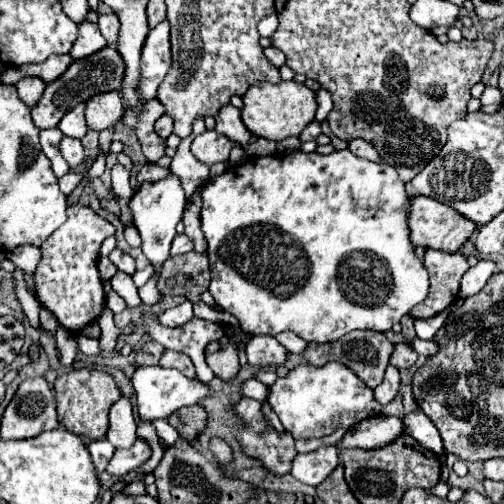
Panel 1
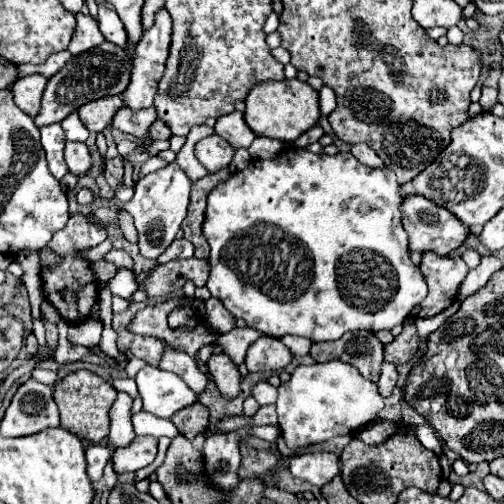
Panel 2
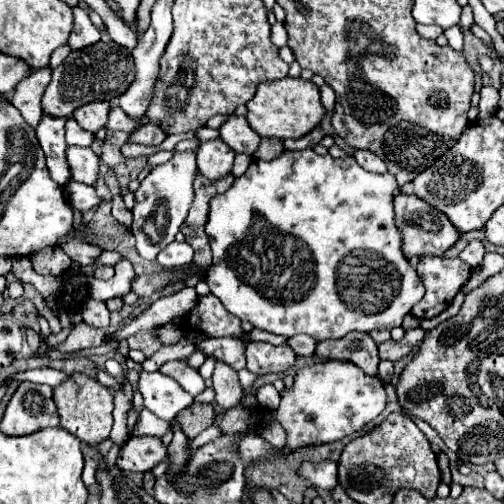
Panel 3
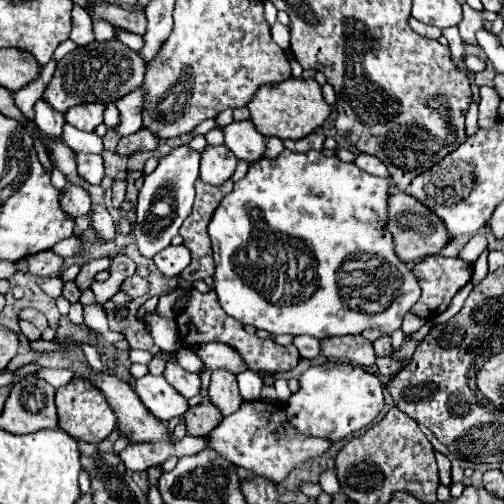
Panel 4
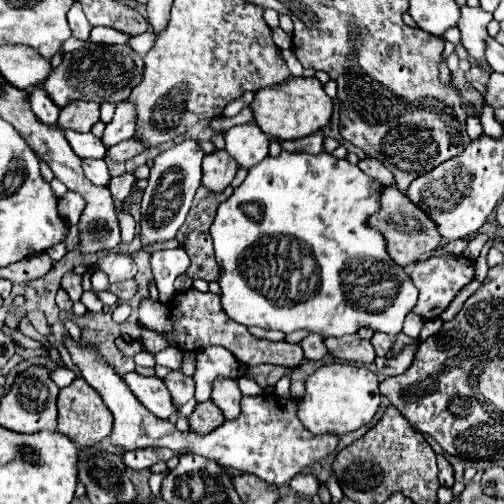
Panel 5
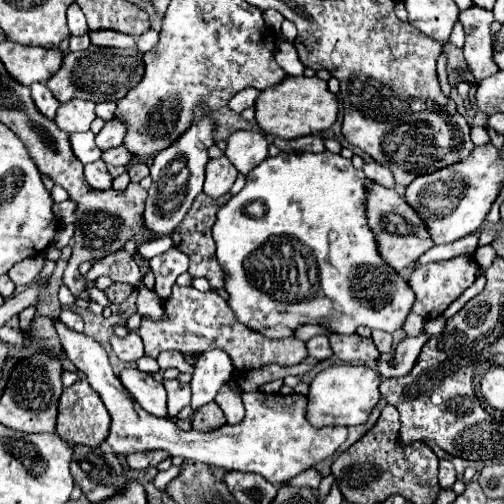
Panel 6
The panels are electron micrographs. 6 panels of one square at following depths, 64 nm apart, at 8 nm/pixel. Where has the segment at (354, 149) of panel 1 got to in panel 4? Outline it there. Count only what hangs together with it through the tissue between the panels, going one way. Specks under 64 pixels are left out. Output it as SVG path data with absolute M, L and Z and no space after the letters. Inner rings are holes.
M358 154L356 166L360 166L364 172L372 174L372 176L380 176L380 178L390 178L390 172L386 170L386 166L376 158L376 156L370 156L370 154Z

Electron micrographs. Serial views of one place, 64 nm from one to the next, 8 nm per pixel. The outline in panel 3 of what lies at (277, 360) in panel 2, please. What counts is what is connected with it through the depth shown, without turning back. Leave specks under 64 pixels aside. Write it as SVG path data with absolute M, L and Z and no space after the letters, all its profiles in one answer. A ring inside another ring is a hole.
M246 342L246 368L258 376L270 372L286 372L294 366L296 358L296 352L288 344L272 346L268 342Z

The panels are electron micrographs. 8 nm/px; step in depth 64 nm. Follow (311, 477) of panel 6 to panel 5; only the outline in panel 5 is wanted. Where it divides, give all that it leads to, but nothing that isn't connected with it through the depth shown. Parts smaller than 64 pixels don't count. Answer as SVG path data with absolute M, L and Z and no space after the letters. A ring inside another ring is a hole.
M298 474L298 476L294 476L294 478L290 480L290 486L292 486L292 490L298 492L298 494L314 496L314 494L318 492L320 482L318 482L318 478L312 476L312 474Z

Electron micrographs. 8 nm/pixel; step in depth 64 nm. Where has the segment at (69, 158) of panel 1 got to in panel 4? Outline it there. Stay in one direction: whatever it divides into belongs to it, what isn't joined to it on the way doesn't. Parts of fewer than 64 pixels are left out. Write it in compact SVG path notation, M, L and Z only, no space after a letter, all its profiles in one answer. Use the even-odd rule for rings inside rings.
M76 154L76 162L78 162L78 170L80 176L84 180L88 180L90 184L100 184L104 178L104 160L102 156L84 156L84 154Z

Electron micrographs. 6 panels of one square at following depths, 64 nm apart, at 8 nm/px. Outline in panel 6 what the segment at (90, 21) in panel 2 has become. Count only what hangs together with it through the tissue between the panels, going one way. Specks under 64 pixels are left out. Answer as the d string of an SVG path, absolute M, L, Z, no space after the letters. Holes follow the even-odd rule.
M72 4L68 8L68 28L72 32L72 36L80 36L80 34L86 34L88 32L88 26L86 26L86 18L80 10L78 4Z

